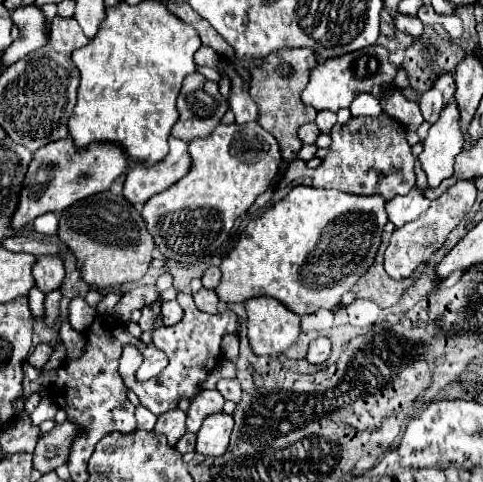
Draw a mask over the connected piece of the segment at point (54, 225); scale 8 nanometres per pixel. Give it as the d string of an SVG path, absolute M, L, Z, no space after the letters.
M44 214L40 218L36 218L32 222L32 232L40 234L40 236L50 236L50 238L58 238L58 216L56 214Z

